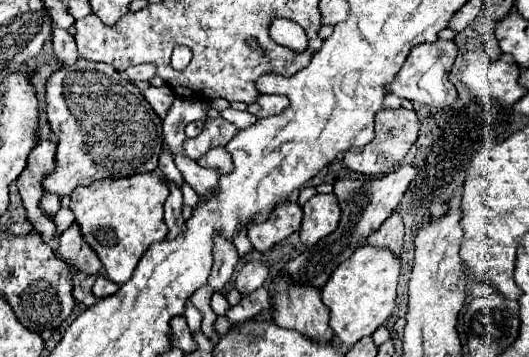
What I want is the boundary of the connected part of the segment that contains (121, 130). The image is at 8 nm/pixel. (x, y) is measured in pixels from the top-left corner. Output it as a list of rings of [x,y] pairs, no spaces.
[[[78,57],[74,65],[60,67],[46,83],[46,103],[48,123],[58,137],[58,147],[56,169],[44,179],[44,191],[66,197],[76,187],[106,177],[130,177],[158,169],[162,121],[142,91],[112,65]]]

